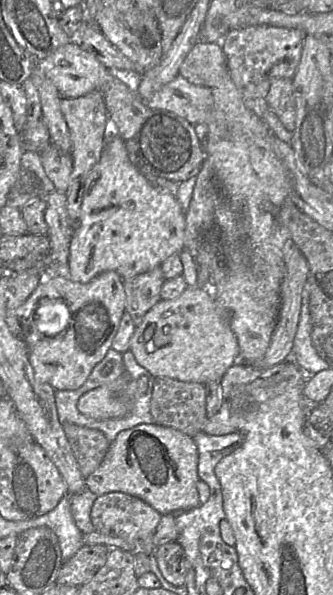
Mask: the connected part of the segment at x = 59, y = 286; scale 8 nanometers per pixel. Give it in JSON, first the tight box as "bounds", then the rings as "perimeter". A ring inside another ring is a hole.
{"bounds":[16,271,126,390],"perimeter":[[[106,271],[88,283],[72,281],[67,275],[47,276],[27,300],[16,309],[22,327],[22,340],[26,343],[29,361],[34,369],[38,381],[48,383],[57,390],[76,390],[81,387],[89,377],[93,368],[100,363],[112,346],[118,332],[121,319],[126,311],[126,292],[124,280],[115,271]],[[46,302],[62,302],[68,309],[68,324],[57,334],[49,335],[39,329],[39,322],[34,319],[37,307],[45,306]]]}

